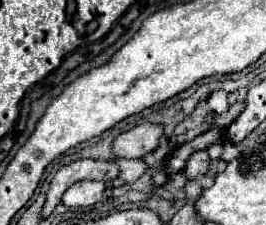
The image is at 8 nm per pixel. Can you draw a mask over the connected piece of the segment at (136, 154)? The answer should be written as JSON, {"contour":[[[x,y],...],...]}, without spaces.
{"contour":[[[142,122],[114,140],[114,158],[144,158],[164,138],[164,126]]]}

